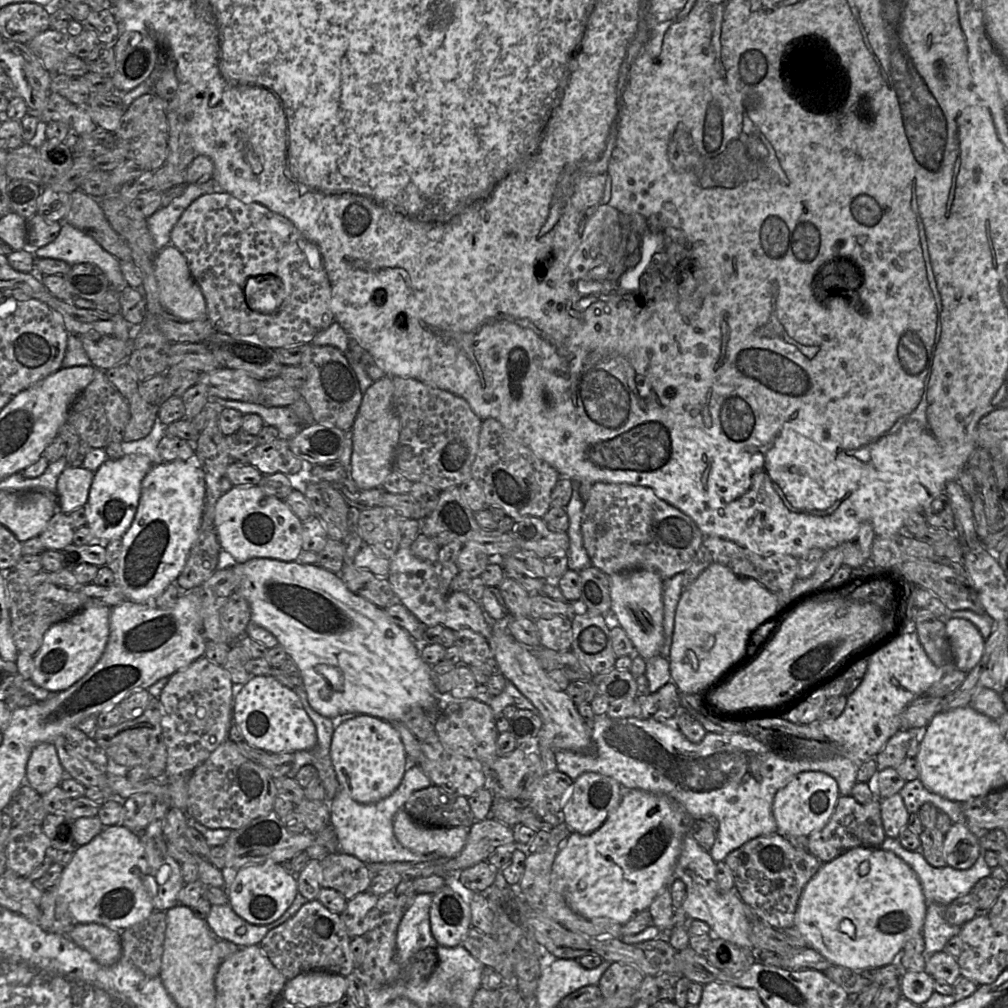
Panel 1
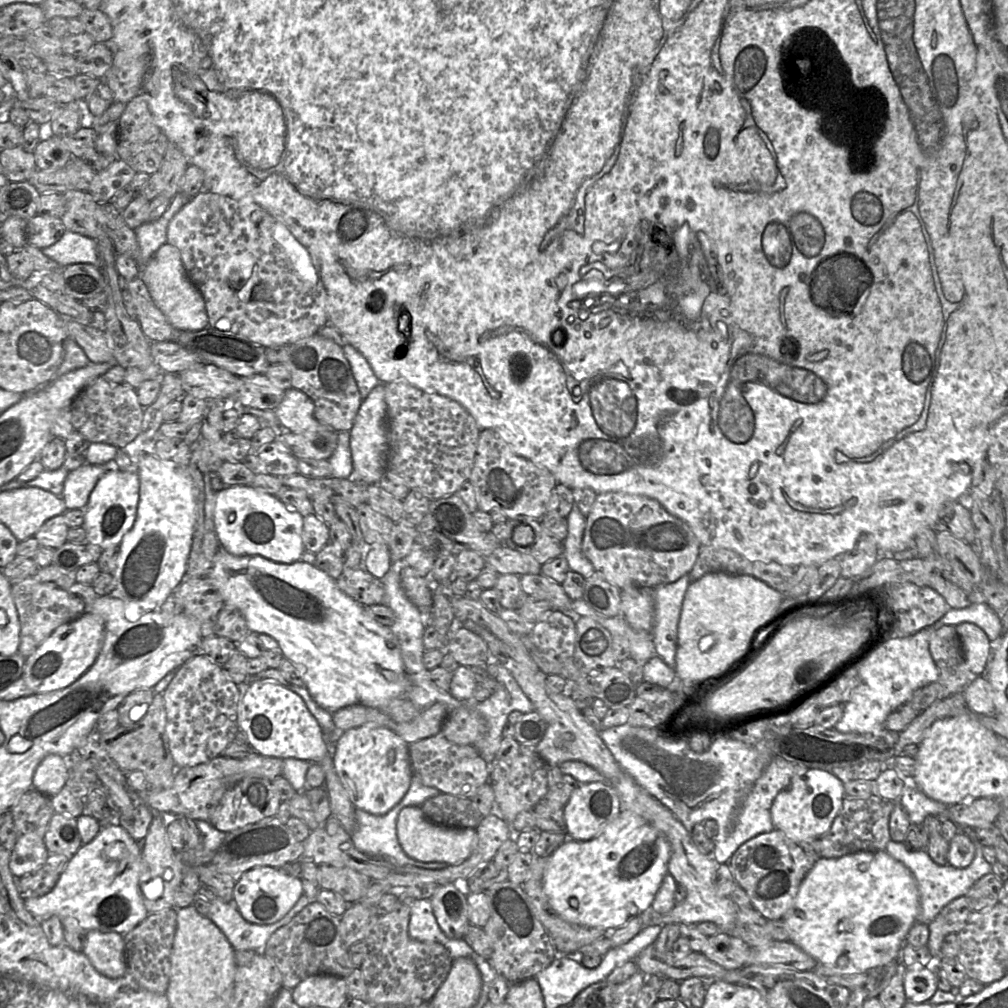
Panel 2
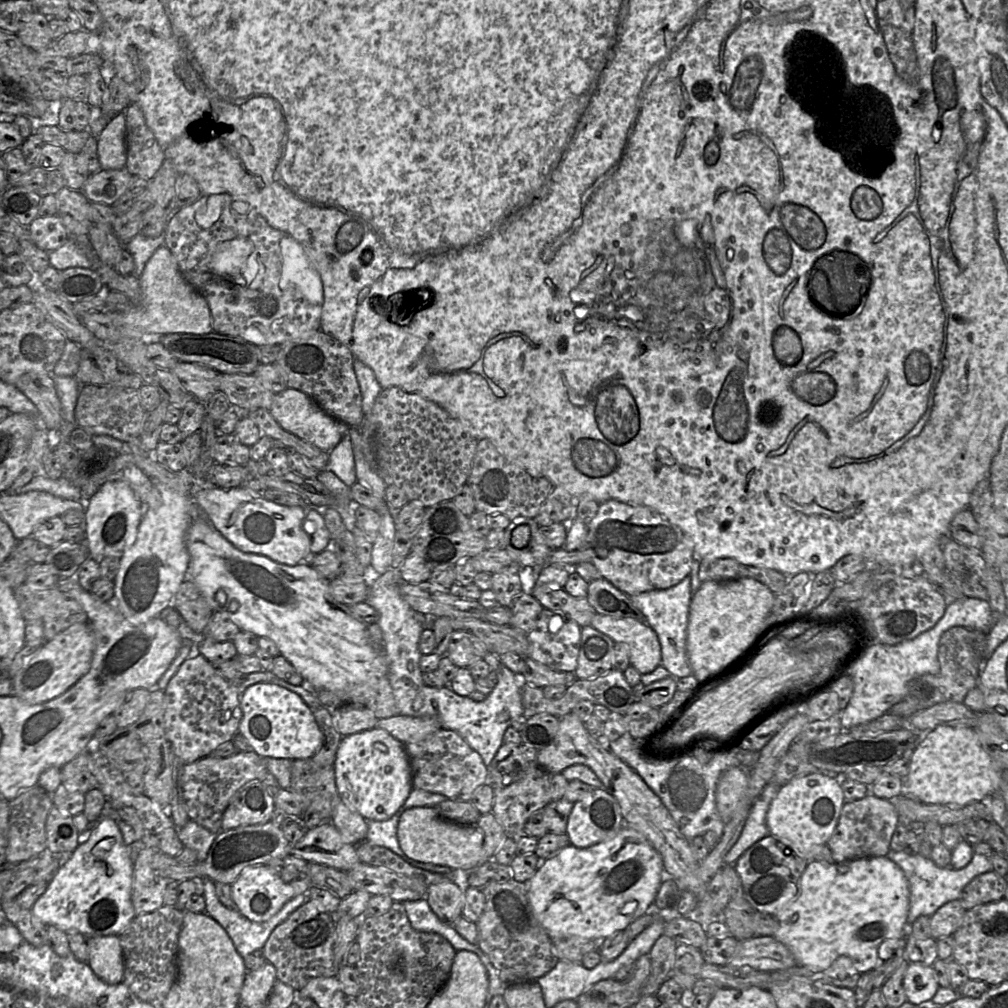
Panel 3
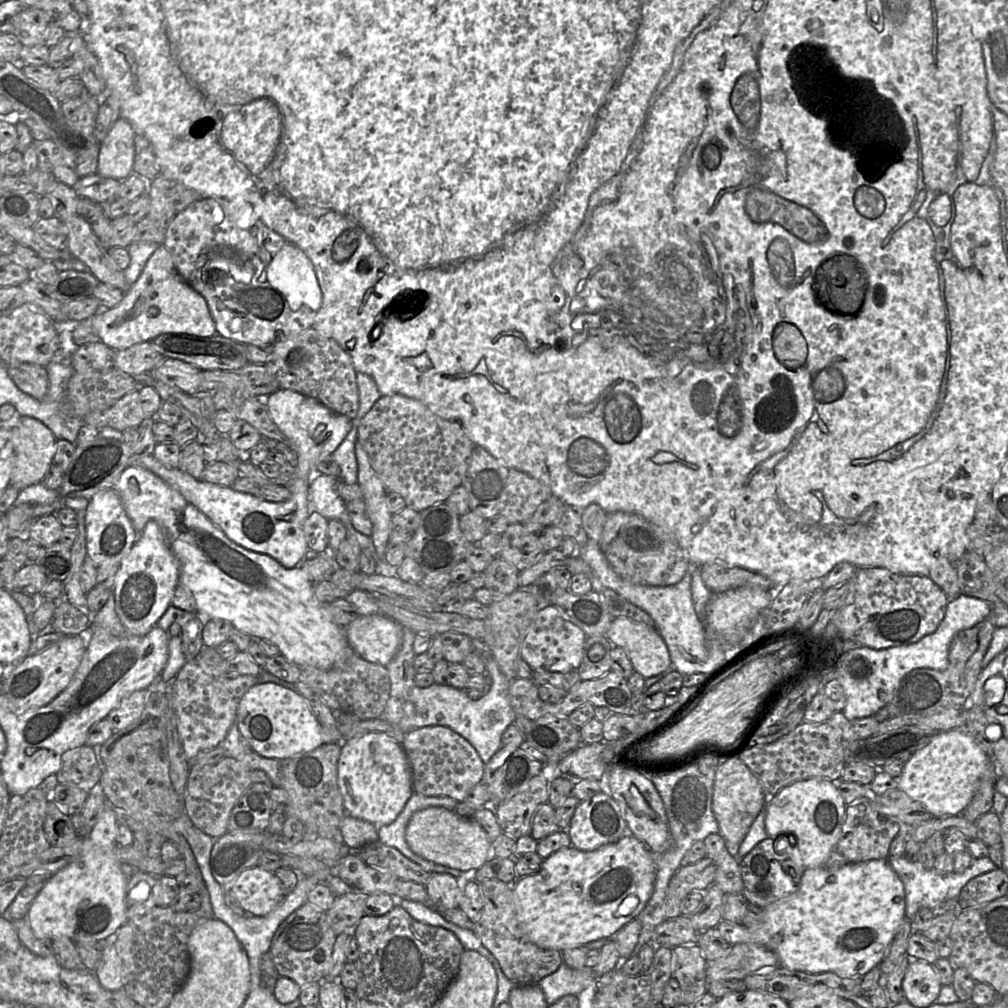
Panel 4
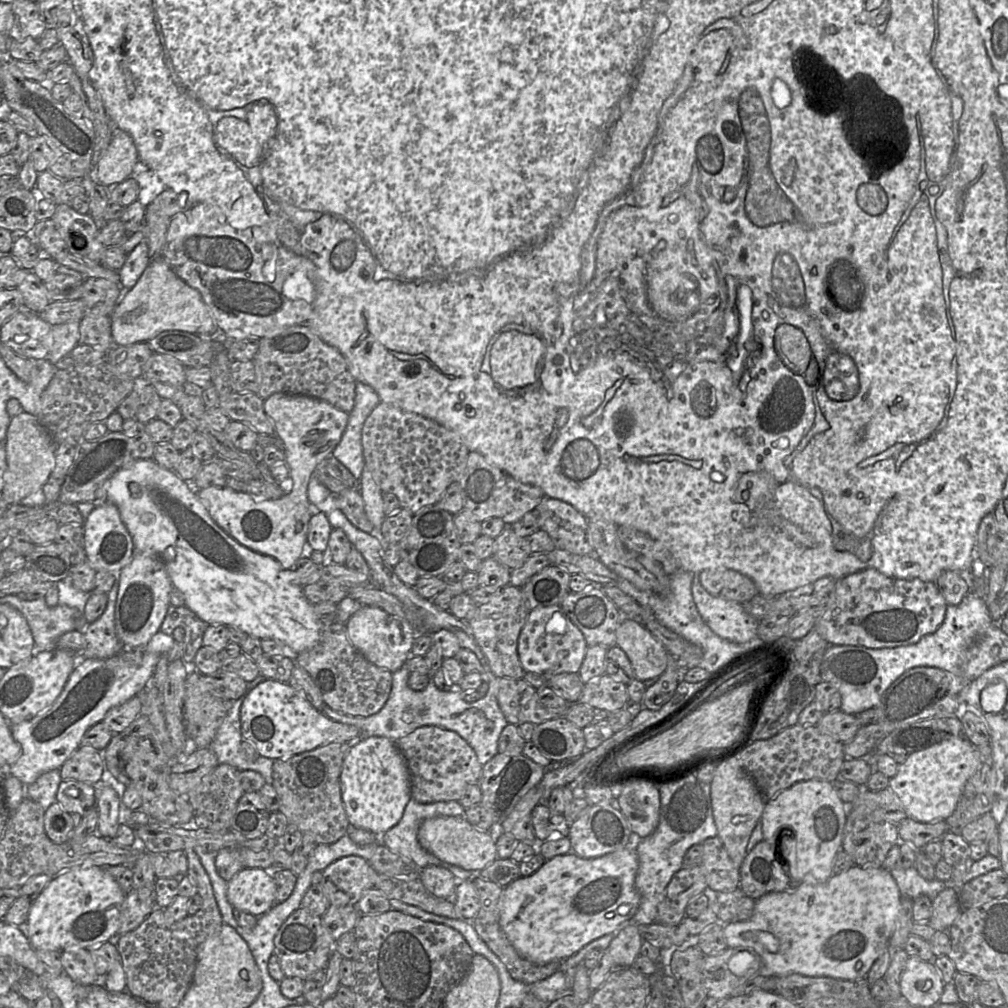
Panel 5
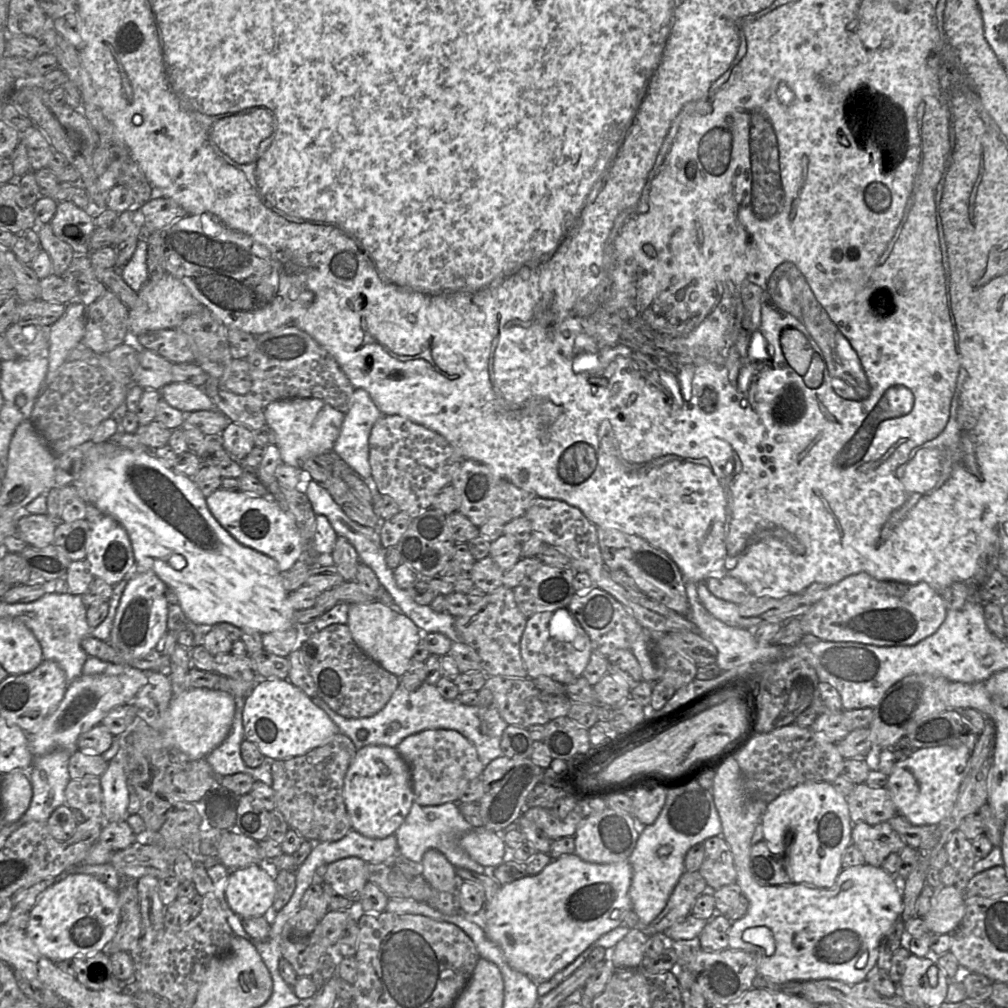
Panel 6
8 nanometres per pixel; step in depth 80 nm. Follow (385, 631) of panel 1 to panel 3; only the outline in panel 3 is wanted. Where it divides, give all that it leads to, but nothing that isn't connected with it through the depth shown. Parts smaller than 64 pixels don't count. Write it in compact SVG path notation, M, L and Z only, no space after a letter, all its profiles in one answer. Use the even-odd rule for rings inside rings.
M203 516L193 520L186 534L190 555L188 578L201 591L213 611L224 611L242 631L272 640L280 655L289 661L313 691L338 691L353 688L388 676L388 666L382 651L371 643L367 626L349 615L349 606L326 599L329 581L322 578L311 565L288 566L253 553L245 553L227 541Z

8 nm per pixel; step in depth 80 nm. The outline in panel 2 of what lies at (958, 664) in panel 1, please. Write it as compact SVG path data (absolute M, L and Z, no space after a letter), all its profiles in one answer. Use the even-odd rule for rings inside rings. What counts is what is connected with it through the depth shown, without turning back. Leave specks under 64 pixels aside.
M973 623L958 624L955 629L968 669L974 676L985 676L993 653L993 643Z

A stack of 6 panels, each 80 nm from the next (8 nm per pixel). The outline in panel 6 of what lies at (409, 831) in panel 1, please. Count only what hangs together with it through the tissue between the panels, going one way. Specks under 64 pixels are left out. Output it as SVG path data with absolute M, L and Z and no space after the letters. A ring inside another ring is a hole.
M483 827L474 828L460 839L461 848L484 867L497 867L505 861L507 846L503 838Z

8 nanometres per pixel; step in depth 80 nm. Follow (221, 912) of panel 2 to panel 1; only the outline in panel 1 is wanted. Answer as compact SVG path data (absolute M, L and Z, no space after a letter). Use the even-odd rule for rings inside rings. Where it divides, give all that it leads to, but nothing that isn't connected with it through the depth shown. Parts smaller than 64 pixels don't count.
M299 892L292 905L276 921L266 925L251 924L235 913L229 903L212 905L206 919L217 938L229 940L239 947L260 945L267 933L292 918L308 900Z

